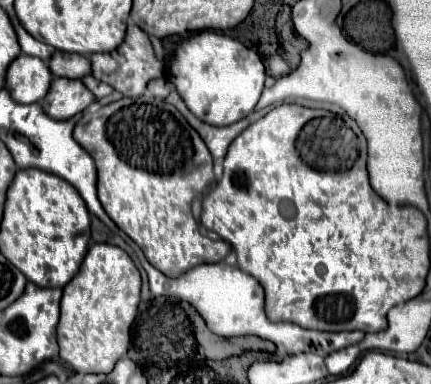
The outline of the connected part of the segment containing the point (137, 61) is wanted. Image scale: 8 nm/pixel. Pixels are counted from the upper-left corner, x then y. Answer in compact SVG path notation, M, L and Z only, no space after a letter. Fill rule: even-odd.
M129 24L127 28L127 38L125 42L113 50L113 52L107 52L107 54L93 54L91 56L91 74L105 82L105 84L111 84L117 92L121 92L123 96L141 96L145 94L147 90L147 84L153 80L153 78L161 78L165 74L165 66L163 62L155 56L155 50L153 50L153 44L151 44L151 38L147 32L143 32L141 28L137 28L137 24Z

